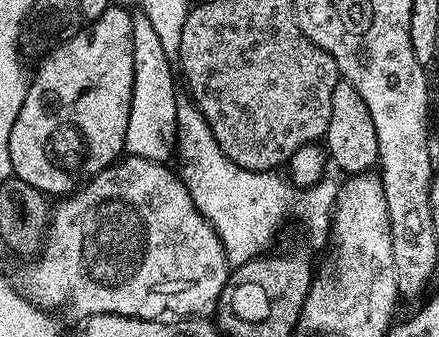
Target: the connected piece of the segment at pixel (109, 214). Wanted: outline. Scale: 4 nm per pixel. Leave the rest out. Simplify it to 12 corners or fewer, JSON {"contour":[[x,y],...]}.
{"contour":[[123,155],[59,199],[24,295],[206,318],[230,277],[181,175]]}

